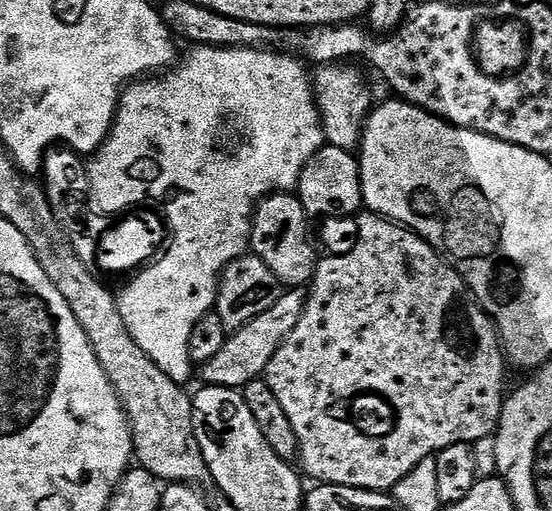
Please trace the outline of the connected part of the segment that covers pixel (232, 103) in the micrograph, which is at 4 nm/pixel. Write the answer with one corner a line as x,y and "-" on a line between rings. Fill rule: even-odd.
197,47
190,51
193,52
190,53
185,67
177,65
166,70
160,77
145,77
140,81
134,81
121,92
121,103
117,107
117,115
113,118
113,127
110,128
105,143
98,148
88,164
89,198
96,210
102,213
125,213
138,205
148,204
145,203
148,199
154,199
157,203
165,203
163,215
167,220
168,234
171,236
164,248
165,256
163,256
163,251
160,258
150,262
146,269
138,270
132,276
134,279
117,295
117,308
123,317
123,325
127,325
131,337
135,337
135,345
139,345
139,349
143,349
143,353
147,353
147,357
151,357
151,361
155,361
155,365
159,365
159,369
163,369
163,373
167,373
167,377
171,377
171,381
182,385
188,384
188,379
192,375
194,378
195,375
194,364
190,363
187,353
187,341
191,337
191,329
195,325
195,321
199,321
199,317
214,310
217,302
217,285
227,264
235,261
240,255
246,254
249,247
249,234
253,228
253,213
257,204
267,195
292,192
296,188
301,170
307,165
309,158
326,144
330,147
354,152
361,144
365,120
368,119
370,111
375,106
373,95
369,92
369,83
357,65
318,66
316,68
317,76
313,79
312,87
309,84
309,75
305,72
306,64
302,60
292,55
278,53
273,49
-
213,131
218,131
221,135
237,135
238,143
233,147
233,155
220,155
219,152
213,151

